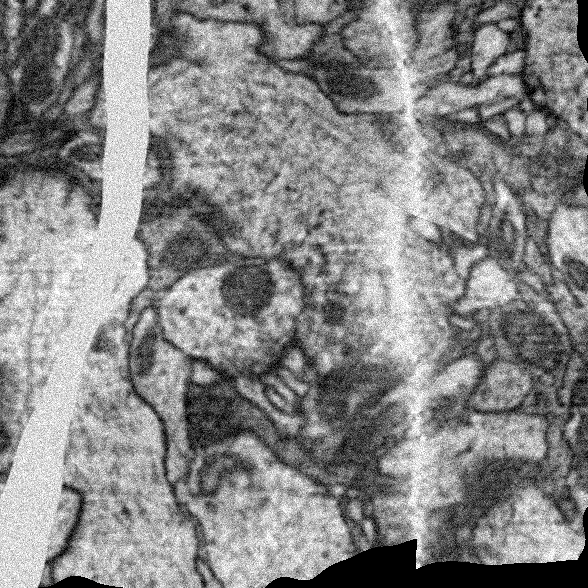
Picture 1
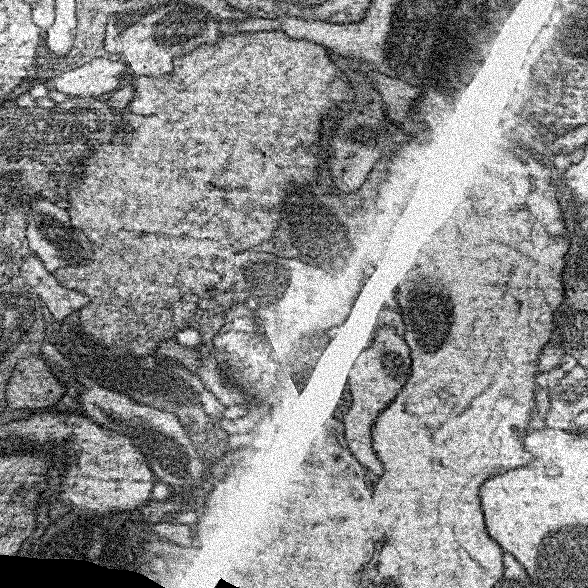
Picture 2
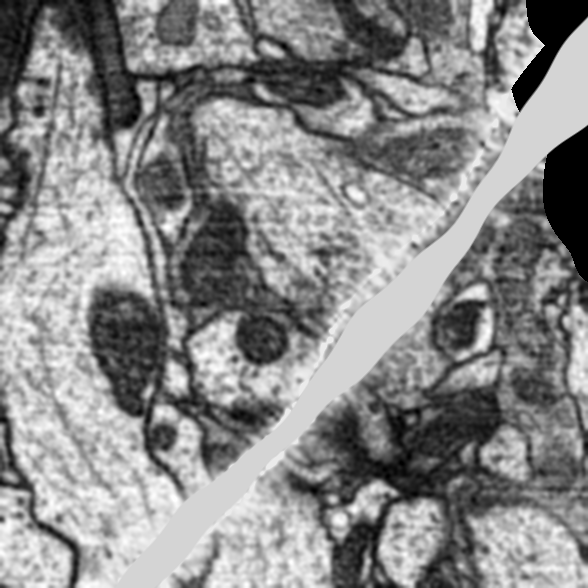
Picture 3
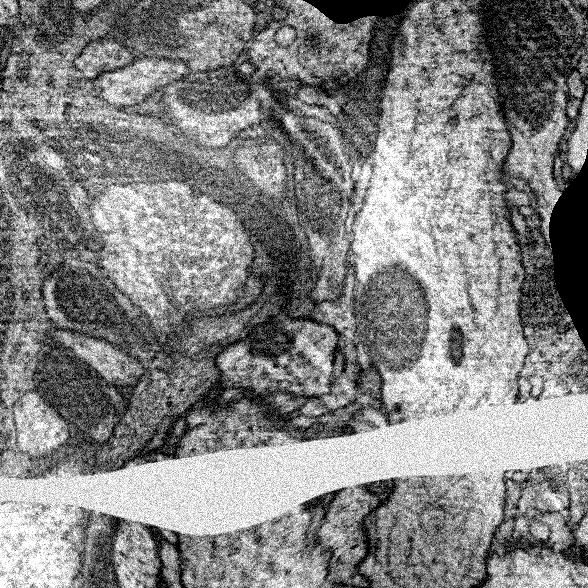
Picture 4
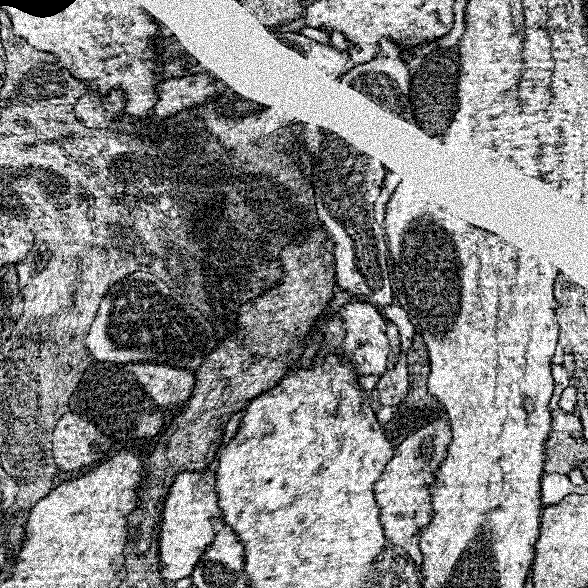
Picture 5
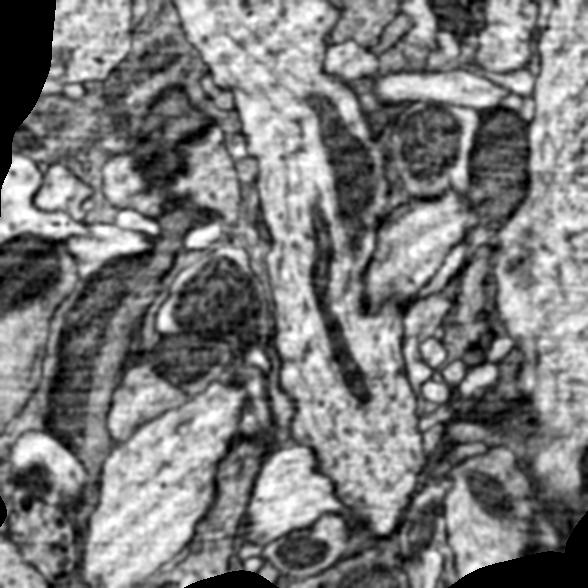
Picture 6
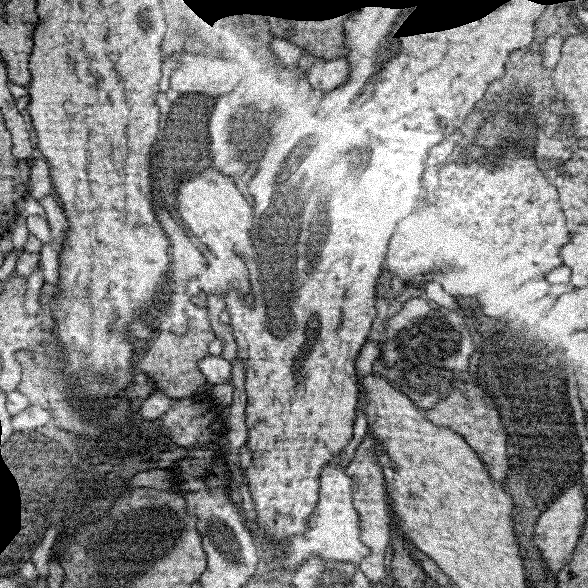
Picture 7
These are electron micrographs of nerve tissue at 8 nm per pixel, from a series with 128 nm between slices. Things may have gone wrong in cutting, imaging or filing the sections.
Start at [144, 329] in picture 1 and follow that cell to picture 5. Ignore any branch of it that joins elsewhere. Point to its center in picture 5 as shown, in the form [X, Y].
[404, 489]

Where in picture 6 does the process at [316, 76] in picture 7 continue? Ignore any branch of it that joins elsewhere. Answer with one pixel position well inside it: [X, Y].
[349, 62]

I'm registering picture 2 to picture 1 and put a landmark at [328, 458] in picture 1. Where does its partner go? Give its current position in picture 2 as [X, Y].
[200, 478]

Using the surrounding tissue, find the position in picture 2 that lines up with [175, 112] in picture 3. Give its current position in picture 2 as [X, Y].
[322, 63]

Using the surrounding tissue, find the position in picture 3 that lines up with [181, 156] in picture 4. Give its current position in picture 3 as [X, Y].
[330, 143]

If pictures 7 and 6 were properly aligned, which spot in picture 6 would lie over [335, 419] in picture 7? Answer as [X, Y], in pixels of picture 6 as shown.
[306, 402]

